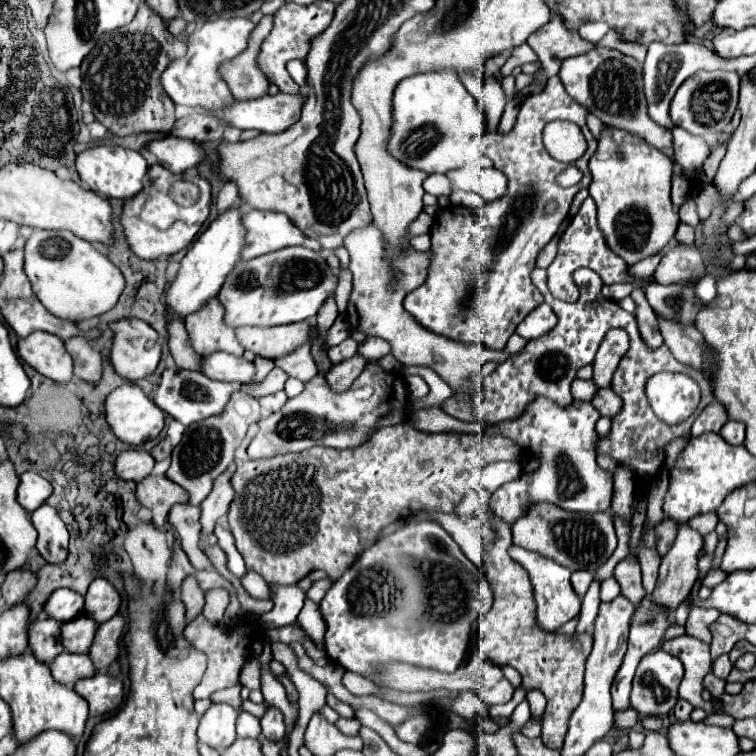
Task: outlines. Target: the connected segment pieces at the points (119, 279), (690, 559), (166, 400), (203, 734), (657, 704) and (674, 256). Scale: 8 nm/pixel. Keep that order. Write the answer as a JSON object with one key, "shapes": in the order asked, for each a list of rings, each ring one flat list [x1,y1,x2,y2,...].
{"shapes":[[[34,231,34,235,26,241,26,247,24,247,24,271,32,283,36,297,42,301,42,305,50,313,62,319,82,321,82,319,102,315,116,305,118,297,124,291,122,271,106,255,102,255,92,243,78,239,70,231]],[[680,523,672,547,662,557,660,577,652,593,654,601,670,609,676,609,682,603,698,577,700,551,702,537,690,529,690,525]],[[172,367,172,369,166,369,162,373,162,381,154,393,154,403,168,415,172,415,176,421,180,421,182,425,192,425,192,423,198,423,206,417,212,417,212,415,218,415,222,413,222,409,226,407,230,395,234,391,240,389,242,383,222,383,222,381,214,381,214,379,208,379,204,373,198,373,198,371,186,371,186,369,178,369,178,367]],[[212,703,198,725,198,739,218,751,226,749,236,739,236,719,240,711,228,703]],[[662,649,642,657,642,661,636,669,634,681,632,681,630,705,644,717,650,717,650,715,662,717,662,715,670,713,678,701,678,685,680,685,682,677,684,677,684,669,682,669,682,663,678,661,678,657,674,657]],[[672,241,670,251,664,251,664,257,656,269,658,283,688,281,688,279,698,279,702,275,704,275,704,257,694,243,684,245]]]}

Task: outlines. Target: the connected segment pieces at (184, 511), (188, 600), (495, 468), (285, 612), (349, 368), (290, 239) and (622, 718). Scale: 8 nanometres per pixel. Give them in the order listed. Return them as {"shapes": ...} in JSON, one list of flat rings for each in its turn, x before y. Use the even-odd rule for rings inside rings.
{"shapes":[[[174,505,168,515,168,523,174,525,180,545,188,555,194,569,210,569,208,557,200,549,200,507,192,505]],[[188,577,182,583,180,599,186,607,186,625,188,625,190,621,194,621,194,617,198,617,204,611,204,593,198,589,198,583,194,577]],[[496,461,496,463,488,463,482,471,484,471,484,489,496,491,506,481,518,479,524,469,518,461]],[[296,585,290,587,270,587,274,609,266,615,262,615,262,625,266,629,278,629,284,625,292,625,298,619,298,613,302,611,306,593,298,589]],[[354,355,352,359,348,361,342,361,340,365,334,365,328,375,326,375,326,381,330,385,330,389,342,393,346,389,350,389,350,385,354,383,354,379,358,377,358,373,362,373,366,365,366,359,362,355]],[[250,209,244,217,248,229,242,259,254,259,284,247,304,245,306,235,292,225,290,217,276,211]],[[624,709,624,713,614,713,616,729,632,729,638,723,638,713,634,709]]]}

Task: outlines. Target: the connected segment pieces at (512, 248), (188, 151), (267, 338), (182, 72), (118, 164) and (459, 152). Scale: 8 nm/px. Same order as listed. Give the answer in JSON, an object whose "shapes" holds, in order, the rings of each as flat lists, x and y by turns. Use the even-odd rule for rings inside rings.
{"shapes":[[[550,77,546,91,522,101,518,119,510,133,486,131,482,135,484,153,508,179,508,193,498,201,486,203,482,209,450,205,438,213,430,231,434,257,428,269,428,279,404,297,404,309,424,329,454,341,504,349,518,323,544,303,544,297,534,287,530,273,536,267,538,253,550,243,558,233,560,223,566,219,574,195,590,185,588,159,596,149,596,139,586,127,586,115,588,111,578,105,566,89,562,89,558,77],[556,119,578,123,588,141,584,157,572,163,584,177,568,189,556,183,556,177,568,167,568,163,550,157,542,143,544,125],[550,201,556,203,554,213,546,213,546,205]],[[164,137,158,141,152,141,148,145,148,151,152,151,158,157,158,163,170,169,172,173,184,173,186,169,196,167,204,157,204,147,190,139,180,137]],[[307,321,266,329,242,327,238,329,238,341,244,345,244,349,250,349,268,359,278,359,302,345,309,337,309,328]],[[234,17,234,19,216,19,206,21,202,27,198,27,190,39,188,39,188,51,184,57,174,59,168,63,166,71,160,75,160,85,168,93,168,97,174,103,190,105,190,107,204,107,218,111,220,107,234,101,228,85,218,75,218,65,226,59,234,59,240,55,246,45,250,31,254,29,254,23,248,21,248,17]],[[100,145,100,147,86,149,76,157,76,171,78,171,82,183,90,191,110,197,110,199,130,199,136,193,140,193,142,181,148,173,148,163,142,157,142,153,138,153,138,151,124,149,124,147]],[[452,71,418,73,398,83,394,91,394,129,388,141,388,151,406,165,422,169,426,173,446,173,450,169,458,169,466,160,467,145,468,147,474,145,474,137,480,137,484,131,486,131,486,115,482,105,460,83,456,73]]]}

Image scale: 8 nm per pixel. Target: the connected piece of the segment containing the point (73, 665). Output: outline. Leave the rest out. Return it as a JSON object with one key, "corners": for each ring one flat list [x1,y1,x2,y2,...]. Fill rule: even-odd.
{"corners":[[62,653,50,663,50,669,54,679,66,685,74,685,78,679,98,673,88,653]]}

